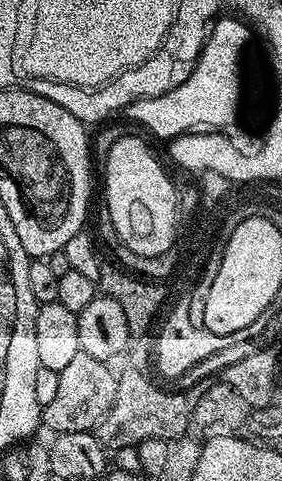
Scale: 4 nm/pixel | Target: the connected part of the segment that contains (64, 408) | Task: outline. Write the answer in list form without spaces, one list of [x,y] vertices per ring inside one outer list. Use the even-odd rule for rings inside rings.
[[[79,353],[73,356],[66,368],[59,370],[57,393],[53,401],[41,410],[41,422],[51,429],[52,435],[69,432],[94,431],[99,421],[113,408],[113,400],[117,396],[117,374],[108,363],[97,360],[97,356]]]

